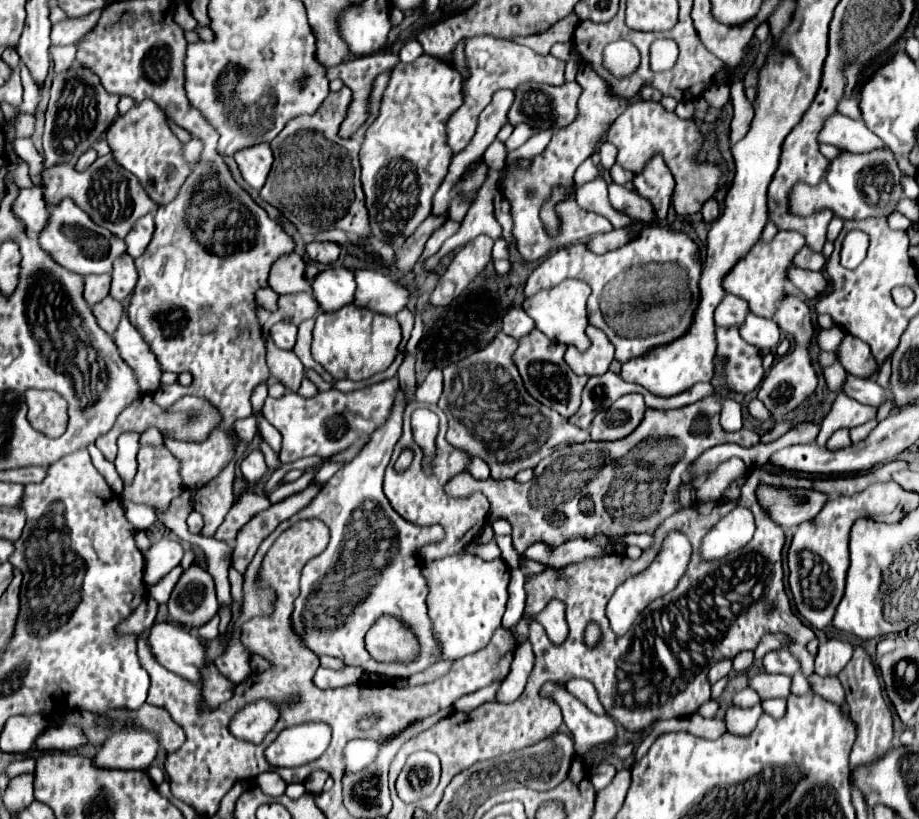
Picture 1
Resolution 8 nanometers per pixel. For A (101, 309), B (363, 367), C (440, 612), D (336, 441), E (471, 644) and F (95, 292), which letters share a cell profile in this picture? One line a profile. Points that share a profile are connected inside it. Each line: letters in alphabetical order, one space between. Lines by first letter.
A
B
C E
D
F

